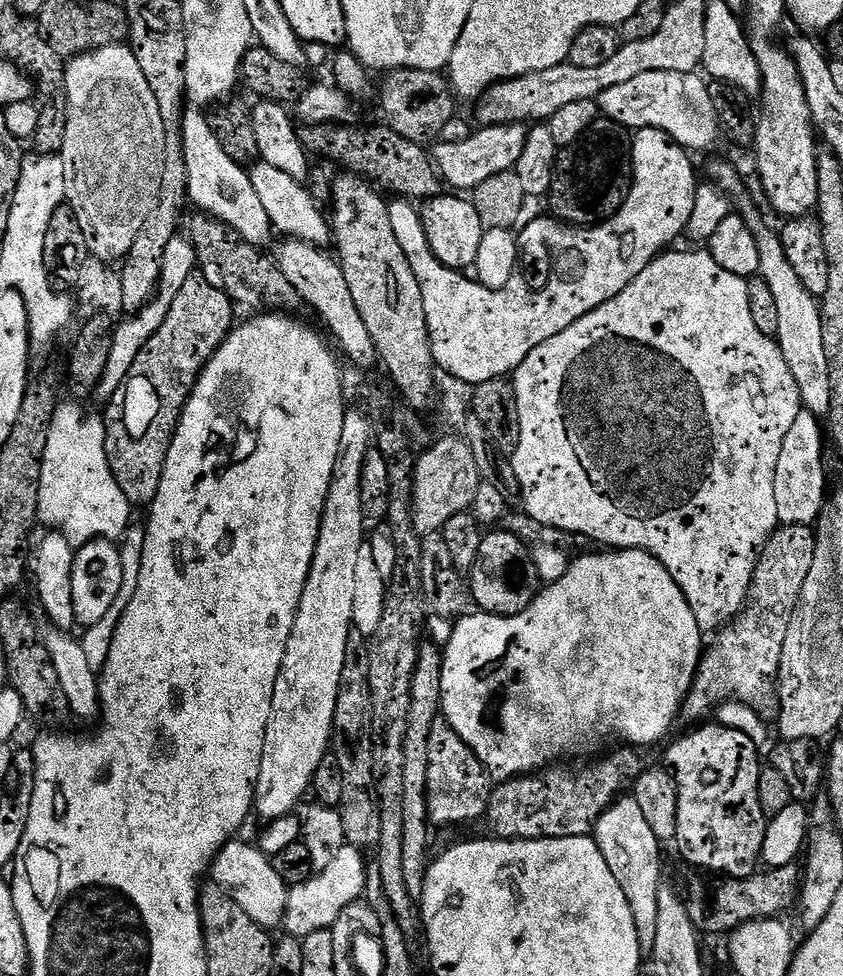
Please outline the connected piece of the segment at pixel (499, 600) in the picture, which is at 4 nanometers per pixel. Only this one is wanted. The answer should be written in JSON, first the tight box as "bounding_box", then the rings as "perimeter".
{"bounding_box":[470,530,542,616],"perimeter":[[[503,530],[489,531],[478,546],[478,562],[470,573],[470,591],[475,607],[490,616],[516,616],[536,600],[542,581],[529,545]]]}

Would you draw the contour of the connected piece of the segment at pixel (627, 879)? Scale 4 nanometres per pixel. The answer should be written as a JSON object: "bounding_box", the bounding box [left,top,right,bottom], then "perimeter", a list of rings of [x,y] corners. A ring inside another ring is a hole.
{"bounding_box":[594,795,662,950],"perimeter":[[[621,795],[598,818],[594,829],[594,839],[598,850],[602,850],[602,858],[606,858],[606,866],[610,866],[610,874],[618,878],[618,886],[626,894],[626,902],[630,902],[630,912],[634,914],[634,926],[638,926],[638,942],[641,949],[650,950],[654,946],[654,934],[658,931],[658,890],[662,883],[660,877],[660,839],[658,833],[646,822],[646,814],[642,814],[642,806],[638,806],[635,795]]]}

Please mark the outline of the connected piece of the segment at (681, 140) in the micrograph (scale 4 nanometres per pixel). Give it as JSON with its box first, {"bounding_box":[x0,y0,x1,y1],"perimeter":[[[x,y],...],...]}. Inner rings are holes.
{"bounding_box":[598,70,722,150],"perimeter":[[[654,70],[650,74],[638,74],[638,78],[630,78],[630,82],[610,86],[610,90],[598,97],[598,103],[607,119],[626,129],[662,130],[685,150],[712,148],[722,133],[708,86],[709,81],[696,72]]]}

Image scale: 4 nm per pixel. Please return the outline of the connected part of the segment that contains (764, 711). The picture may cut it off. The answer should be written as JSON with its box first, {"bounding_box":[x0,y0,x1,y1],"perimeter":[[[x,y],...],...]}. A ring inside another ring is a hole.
{"bounding_box":[682,525,816,722],"perimeter":[[[788,525],[777,527],[760,552],[760,561],[756,564],[752,585],[748,591],[748,600],[744,609],[731,624],[724,625],[715,633],[712,645],[700,657],[700,665],[696,668],[696,677],[692,686],[684,695],[682,705],[683,719],[704,722],[715,713],[721,704],[739,702],[749,704],[765,722],[772,722],[780,715],[780,694],[778,677],[782,650],[786,642],[786,630],[790,626],[790,618],[796,609],[798,598],[802,594],[802,582],[806,582],[806,574],[810,574],[810,565],[814,562],[816,549],[816,533],[809,525]]]}

